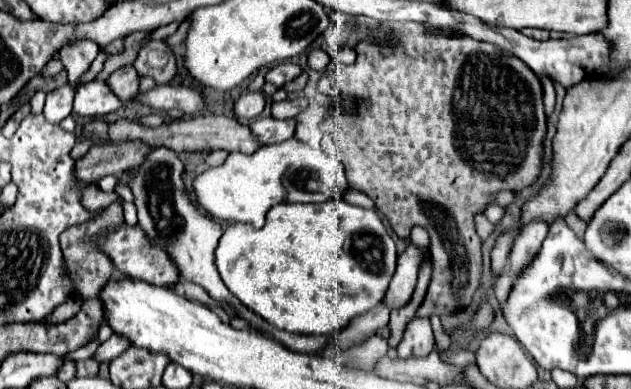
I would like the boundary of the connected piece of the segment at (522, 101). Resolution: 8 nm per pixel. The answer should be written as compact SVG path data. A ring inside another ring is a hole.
M412 22L412 24L380 24L382 30L386 32L398 32L396 36L396 44L376 44L376 40L362 40L356 44L356 62L352 66L344 66L340 62L332 62L328 72L318 80L316 84L316 92L330 96L332 102L328 106L328 116L334 118L332 122L336 122L336 128L332 130L332 142L336 144L336 152L340 156L340 162L346 166L346 178L348 184L354 190L364 192L368 198L374 200L376 208L388 218L394 234L398 238L408 236L412 226L422 226L428 234L430 234L430 254L432 254L432 282L428 288L428 294L424 298L424 302L420 304L416 316L420 318L430 318L430 316L448 316L448 314L456 314L460 310L466 310L472 300L474 300L474 292L480 286L480 276L482 276L482 242L476 234L474 228L474 218L476 214L484 214L486 206L494 204L494 194L500 190L520 190L520 188L528 188L532 186L540 172L542 172L542 156L544 156L544 136L546 136L546 116L544 116L544 104L542 104L542 82L540 78L516 56L508 54L508 52L500 52L500 48L486 44L486 42L476 42L472 38L458 38L458 36L446 36L440 32L428 32L424 30L420 24ZM342 96L350 98L354 108L356 108L356 116L342 116L344 112L344 102Z

